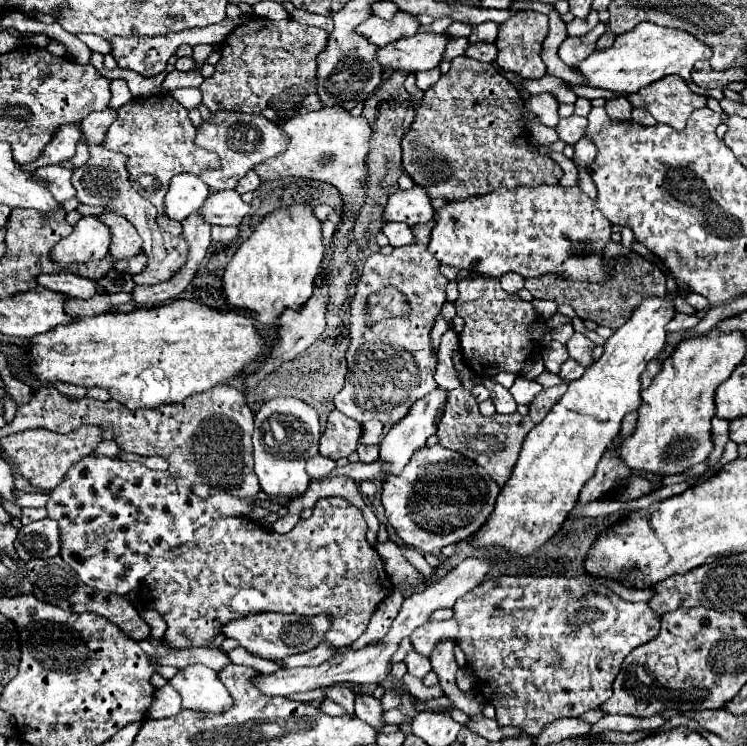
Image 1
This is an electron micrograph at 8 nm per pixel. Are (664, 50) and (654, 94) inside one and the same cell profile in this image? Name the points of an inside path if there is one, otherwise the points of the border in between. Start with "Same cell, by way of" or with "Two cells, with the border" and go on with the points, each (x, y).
Two cells, with the border (627, 95), (637, 93), (643, 87), (648, 87), (659, 79), (672, 76), (683, 78), (691, 91), (695, 93)

